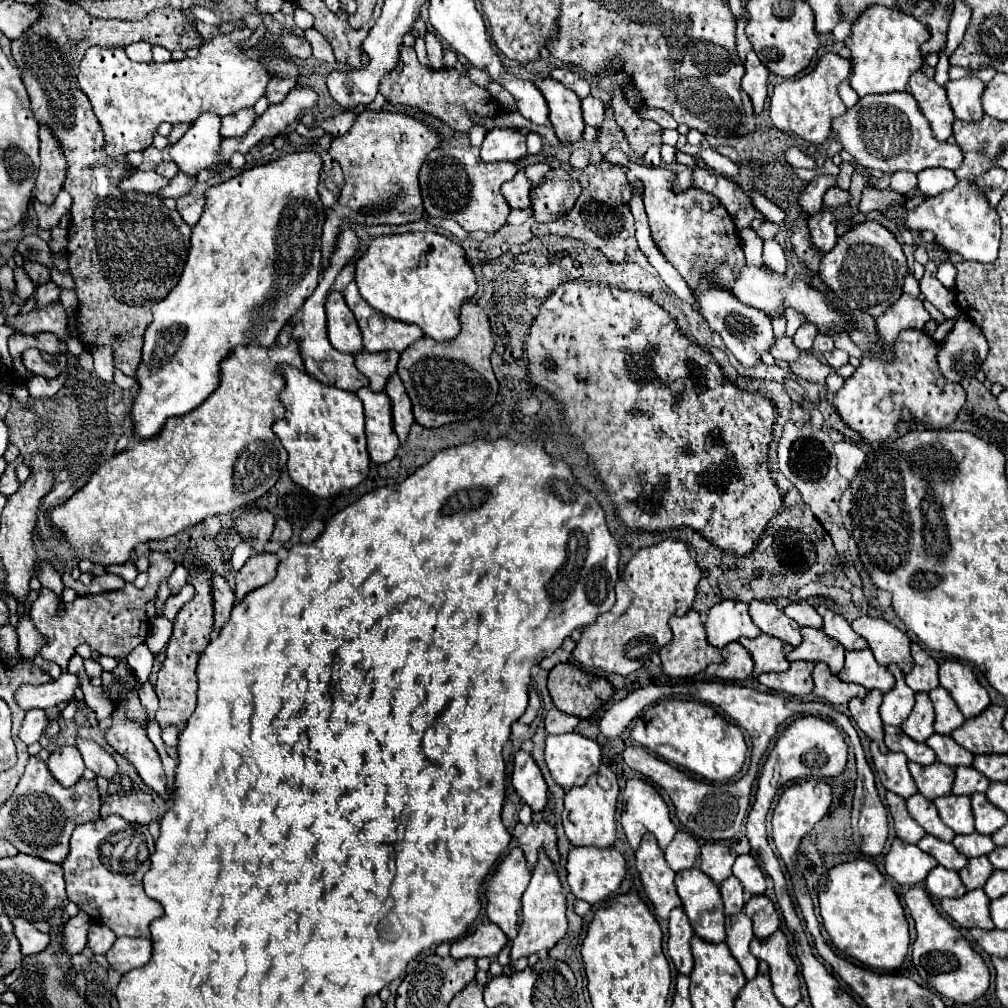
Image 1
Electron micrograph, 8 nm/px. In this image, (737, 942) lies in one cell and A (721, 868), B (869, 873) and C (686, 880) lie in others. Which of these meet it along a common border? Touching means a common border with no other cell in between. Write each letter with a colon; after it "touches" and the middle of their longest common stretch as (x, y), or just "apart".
A: apart
B: apart
C: touches (724, 929)

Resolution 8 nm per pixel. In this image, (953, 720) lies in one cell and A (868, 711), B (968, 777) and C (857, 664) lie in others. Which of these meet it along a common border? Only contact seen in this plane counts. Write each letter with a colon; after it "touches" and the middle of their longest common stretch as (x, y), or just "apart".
A: apart
B: apart
C: apart

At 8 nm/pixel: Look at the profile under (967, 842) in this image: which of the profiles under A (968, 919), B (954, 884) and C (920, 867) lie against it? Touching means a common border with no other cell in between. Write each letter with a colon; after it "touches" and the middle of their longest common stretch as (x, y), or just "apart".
A: apart
B: apart
C: apart

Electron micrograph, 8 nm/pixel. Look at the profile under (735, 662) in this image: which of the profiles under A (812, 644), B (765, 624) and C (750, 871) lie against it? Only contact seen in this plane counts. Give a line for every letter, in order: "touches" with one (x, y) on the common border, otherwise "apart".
A: apart
B: apart
C: apart

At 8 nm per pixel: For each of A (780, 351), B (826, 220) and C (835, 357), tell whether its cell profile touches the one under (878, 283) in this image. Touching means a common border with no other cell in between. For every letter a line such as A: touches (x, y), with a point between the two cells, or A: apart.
A: apart
B: touches (832, 248)
C: apart

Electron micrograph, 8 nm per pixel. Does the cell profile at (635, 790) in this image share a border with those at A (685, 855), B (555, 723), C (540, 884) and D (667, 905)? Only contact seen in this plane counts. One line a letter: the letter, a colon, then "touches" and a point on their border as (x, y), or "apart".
A: touches (671, 841)
B: apart
C: apart
D: touches (653, 836)

